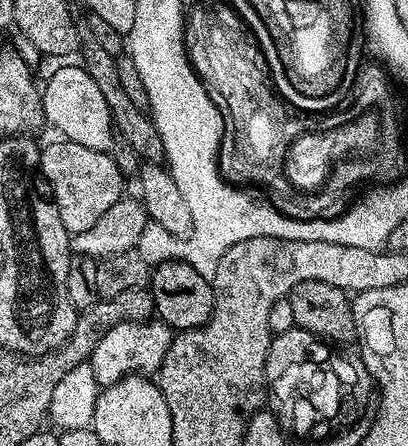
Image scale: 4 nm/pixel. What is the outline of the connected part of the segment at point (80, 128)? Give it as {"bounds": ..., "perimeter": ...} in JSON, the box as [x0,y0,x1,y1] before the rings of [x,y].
{"bounds":[42,66,113,152],"perimeter":[[[86,66],[59,67],[51,75],[47,87],[42,88],[43,117],[48,124],[52,123],[60,131],[62,138],[69,143],[85,145],[85,149],[97,149],[110,152],[113,124],[111,110],[97,89],[97,81],[87,72]]]}

